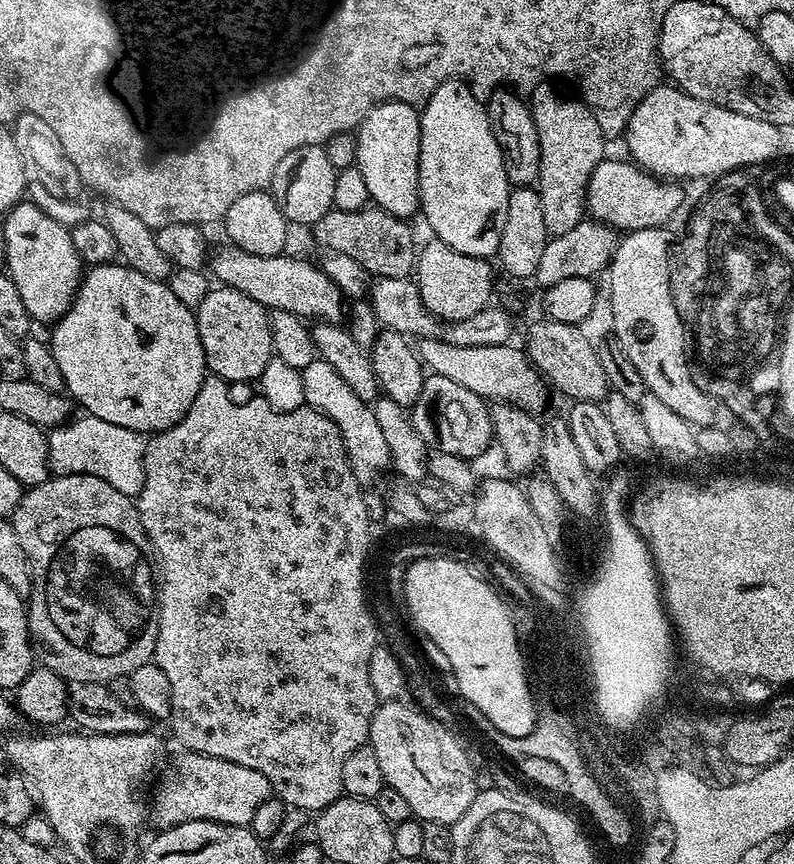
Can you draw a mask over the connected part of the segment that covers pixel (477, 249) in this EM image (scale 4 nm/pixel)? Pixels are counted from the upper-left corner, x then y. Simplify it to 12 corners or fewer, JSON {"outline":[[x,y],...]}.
{"outline":[[457,78],[420,112],[420,212],[458,254],[500,251],[510,185]]}

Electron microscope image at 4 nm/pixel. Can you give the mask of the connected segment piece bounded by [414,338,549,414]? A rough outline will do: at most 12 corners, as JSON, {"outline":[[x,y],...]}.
{"outline":[[419,338],[433,376],[540,414],[549,389],[511,343]]}

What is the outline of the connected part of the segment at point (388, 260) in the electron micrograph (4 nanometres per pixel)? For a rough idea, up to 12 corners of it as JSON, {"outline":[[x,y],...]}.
{"outline":[[333,208],[311,225],[324,250],[373,277],[413,275],[408,220]]}

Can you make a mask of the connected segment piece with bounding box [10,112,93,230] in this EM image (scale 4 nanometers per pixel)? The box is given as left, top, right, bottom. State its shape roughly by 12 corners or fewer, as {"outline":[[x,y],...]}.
{"outline":[[11,121],[27,199],[69,230],[93,215],[50,122]]}

